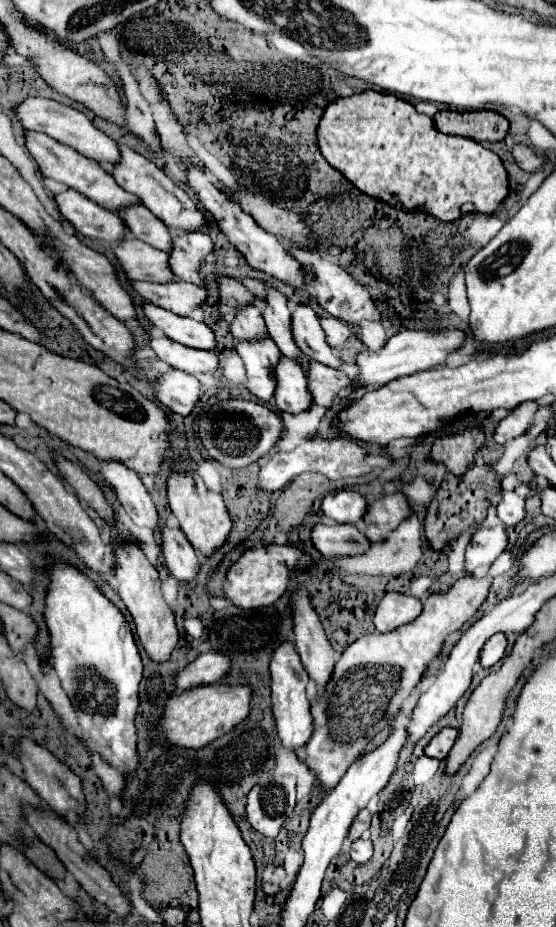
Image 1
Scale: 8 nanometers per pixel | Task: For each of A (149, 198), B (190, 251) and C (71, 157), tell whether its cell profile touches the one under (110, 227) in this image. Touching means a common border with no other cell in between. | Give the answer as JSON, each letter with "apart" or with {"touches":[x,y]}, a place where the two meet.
{"A":"apart","B":"apart","C":{"touches":[93,200]}}

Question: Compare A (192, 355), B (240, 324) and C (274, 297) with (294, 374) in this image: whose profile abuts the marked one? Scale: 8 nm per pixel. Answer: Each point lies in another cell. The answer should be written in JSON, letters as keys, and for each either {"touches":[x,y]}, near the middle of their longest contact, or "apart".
{"A":"apart","B":"apart","C":{"touches":[291,358]}}

